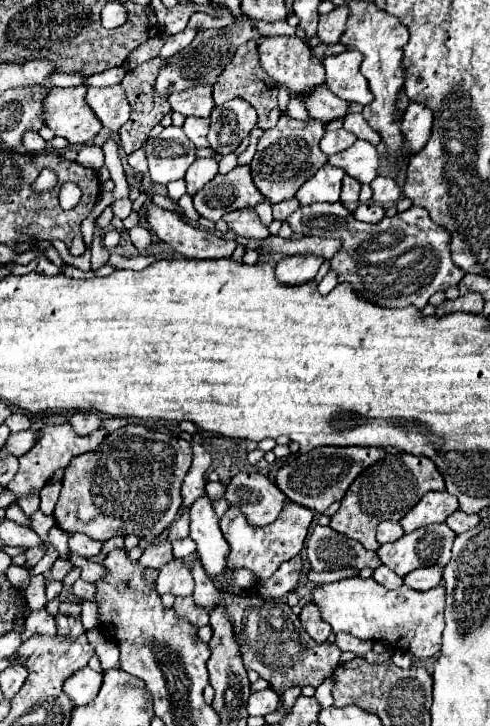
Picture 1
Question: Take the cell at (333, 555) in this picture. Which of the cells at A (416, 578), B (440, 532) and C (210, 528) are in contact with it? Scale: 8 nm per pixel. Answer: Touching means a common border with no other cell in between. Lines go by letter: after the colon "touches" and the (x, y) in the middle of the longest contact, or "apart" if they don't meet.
A: apart
B: touches (379, 557)
C: apart

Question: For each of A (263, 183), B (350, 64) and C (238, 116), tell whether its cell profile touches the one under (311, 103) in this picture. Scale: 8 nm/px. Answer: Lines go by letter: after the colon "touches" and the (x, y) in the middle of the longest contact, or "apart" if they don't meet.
A: touches (318, 119)
B: touches (334, 94)
C: apart

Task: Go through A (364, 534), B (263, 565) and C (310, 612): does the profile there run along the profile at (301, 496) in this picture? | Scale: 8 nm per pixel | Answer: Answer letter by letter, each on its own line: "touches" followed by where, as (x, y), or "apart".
A: touches (362, 472)
B: touches (301, 505)
C: apart

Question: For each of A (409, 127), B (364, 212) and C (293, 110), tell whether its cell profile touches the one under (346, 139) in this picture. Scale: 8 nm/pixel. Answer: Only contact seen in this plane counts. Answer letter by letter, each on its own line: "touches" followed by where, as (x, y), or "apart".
A: apart
B: apart
C: apart

